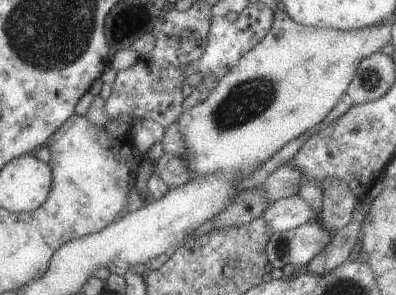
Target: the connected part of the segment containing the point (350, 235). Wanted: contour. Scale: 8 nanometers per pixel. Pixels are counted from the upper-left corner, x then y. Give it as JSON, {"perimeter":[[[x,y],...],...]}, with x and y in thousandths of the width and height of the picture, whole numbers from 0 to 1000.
{"perimeter":[[[886,749],[866,773],[848,780],[833,827],[778,888],[780,929],[795,929],[795,936],[826,929],[864,888],[876,885],[876,864],[904,834],[912,766],[914,756]]]}

